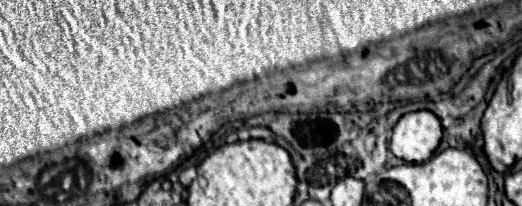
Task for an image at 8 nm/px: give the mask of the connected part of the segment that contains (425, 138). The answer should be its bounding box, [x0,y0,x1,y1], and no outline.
[390,111,440,163]

